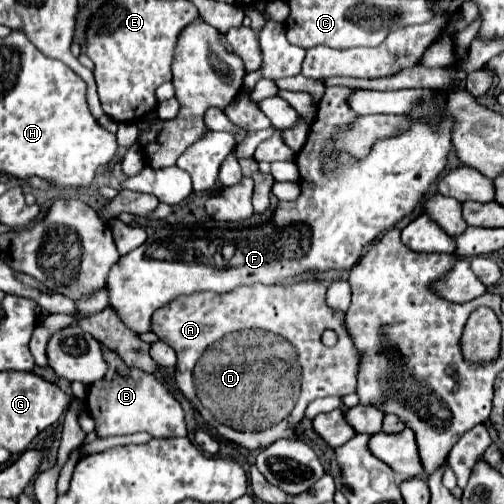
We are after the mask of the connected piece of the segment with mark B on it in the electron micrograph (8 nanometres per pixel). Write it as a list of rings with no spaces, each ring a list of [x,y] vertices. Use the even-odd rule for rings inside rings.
[[[103,348],[103,356],[109,364],[109,372],[103,380],[89,386],[85,398],[85,406],[89,414],[95,418],[97,436],[117,436],[117,434],[133,434],[133,432],[149,432],[153,438],[187,436],[183,410],[179,402],[153,374],[127,368],[123,360],[107,348]]]

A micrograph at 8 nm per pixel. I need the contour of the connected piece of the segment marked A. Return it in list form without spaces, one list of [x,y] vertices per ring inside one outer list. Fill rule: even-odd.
[[[297,280],[287,284],[275,284],[275,286],[237,286],[235,290],[227,294],[211,294],[211,290],[189,294],[183,298],[175,298],[175,302],[163,306],[163,310],[155,312],[155,318],[151,318],[151,332],[157,334],[159,340],[167,342],[177,352],[177,386],[183,392],[183,396],[195,406],[195,410],[203,416],[203,420],[213,426],[223,438],[227,438],[233,444],[239,444],[247,450],[263,450],[271,446],[271,442],[279,438],[295,438],[299,422],[305,418],[305,408],[315,398],[323,396],[347,396],[355,392],[357,388],[357,372],[359,372],[359,350],[355,350],[355,344],[351,342],[351,336],[345,328],[345,312],[333,310],[325,302],[327,286],[321,280]],[[243,328],[261,328],[269,330],[273,334],[279,334],[287,338],[299,354],[299,364],[303,370],[303,384],[299,400],[293,408],[293,412],[281,420],[277,426],[259,430],[259,432],[241,432],[231,430],[229,426],[223,426],[199,406],[199,398],[195,394],[193,376],[189,376],[195,368],[195,362],[203,356],[203,352],[225,334],[243,330]],[[325,330],[337,332],[337,344],[333,348],[327,348],[321,342],[321,334]]]

